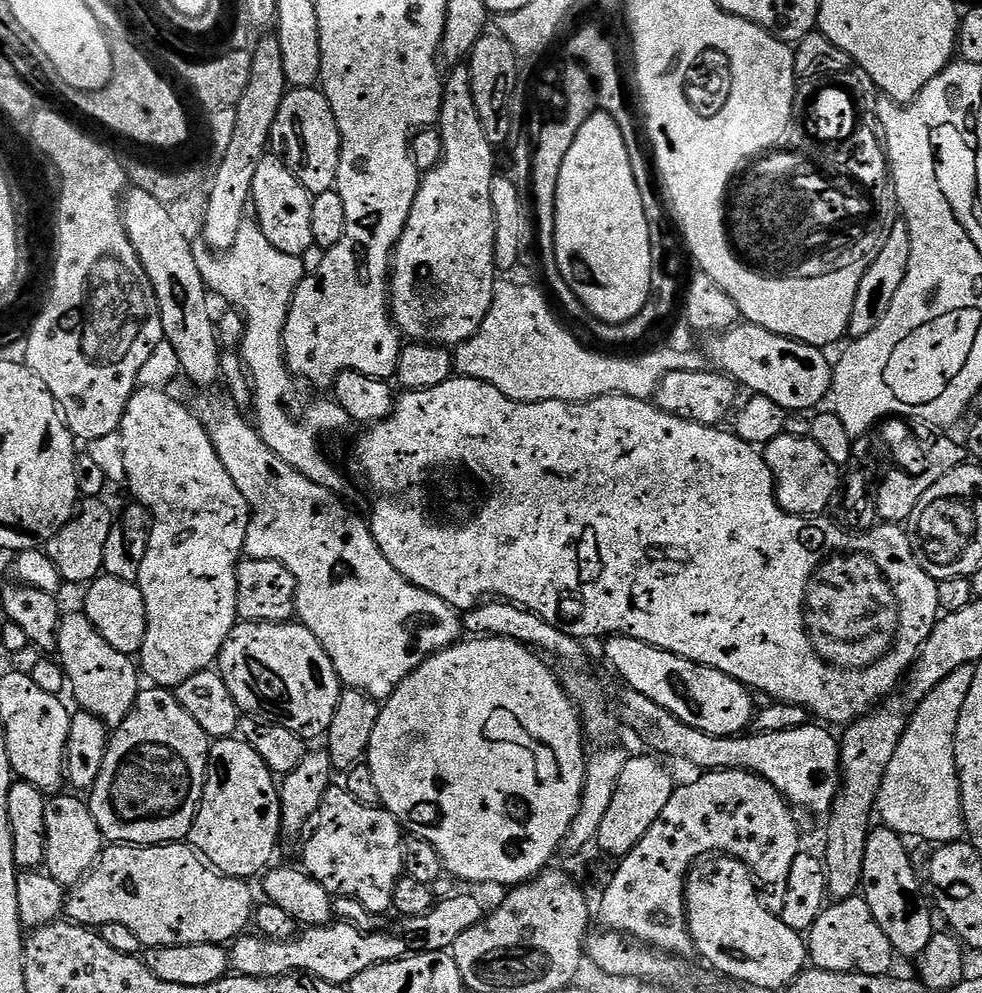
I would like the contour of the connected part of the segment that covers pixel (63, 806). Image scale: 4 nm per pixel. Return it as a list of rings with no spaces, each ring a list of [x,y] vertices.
[[[49,795],[46,802],[46,854],[43,867],[58,883],[75,886],[96,867],[106,841],[98,830],[98,822],[94,822],[87,799],[64,795]]]

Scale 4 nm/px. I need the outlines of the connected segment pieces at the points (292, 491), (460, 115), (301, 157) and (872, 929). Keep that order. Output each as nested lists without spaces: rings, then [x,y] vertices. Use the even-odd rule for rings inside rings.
[[[224,394],[208,396],[205,400],[198,401],[196,408],[195,411],[199,415],[202,426],[210,434],[210,442],[214,446],[214,450],[218,450],[218,458],[222,458],[222,466],[226,466],[226,474],[230,474],[230,478],[234,478],[234,486],[238,486],[238,490],[242,490],[242,498],[246,498],[246,502],[252,511],[252,521],[248,527],[246,542],[244,543],[244,556],[254,560],[277,560],[279,564],[286,566],[286,570],[290,570],[290,574],[294,574],[296,579],[296,616],[299,623],[308,628],[310,634],[314,634],[320,639],[322,650],[326,650],[330,662],[334,662],[334,670],[344,688],[357,688],[359,692],[366,692],[373,696],[375,700],[383,702],[388,699],[390,694],[394,694],[397,686],[427,656],[432,656],[444,648],[449,648],[451,644],[457,643],[461,639],[461,613],[450,607],[446,602],[442,602],[442,598],[438,598],[421,588],[416,588],[402,574],[398,574],[398,570],[394,570],[394,566],[390,566],[390,562],[386,562],[386,554],[382,554],[378,542],[373,538],[369,521],[365,517],[363,520],[362,517],[355,516],[340,501],[343,499],[337,493],[318,486],[318,482],[310,482],[310,478],[302,478],[302,474],[298,474],[298,470],[294,470],[294,466],[286,466],[286,462],[282,462],[282,458],[278,458],[278,454],[274,454],[274,450],[270,450],[270,446],[266,446],[266,442],[262,442],[253,421],[249,417],[248,420],[244,417],[245,413],[236,407],[231,398]]]
[[[460,62],[453,72],[443,77],[444,93],[438,131],[442,138],[442,158],[434,170],[423,173],[410,210],[410,218],[402,230],[392,253],[390,269],[390,311],[392,323],[401,337],[418,344],[459,346],[482,326],[492,305],[498,283],[494,262],[494,206],[490,206],[490,182],[498,174],[494,145],[482,130],[478,106],[474,106],[472,75],[467,63]]]
[[[319,87],[292,88],[285,93],[278,110],[278,118],[274,118],[270,148],[275,155],[284,159],[294,178],[298,178],[298,182],[302,182],[302,186],[313,196],[335,189],[340,161],[340,131],[330,110],[330,102]]]
[[[860,894],[848,900],[829,903],[811,930],[806,933],[806,943],[808,958],[813,968],[871,976],[887,976],[893,971],[894,953],[890,938],[882,934],[882,926],[874,922],[874,914],[870,914],[870,906],[866,906],[864,897]]]

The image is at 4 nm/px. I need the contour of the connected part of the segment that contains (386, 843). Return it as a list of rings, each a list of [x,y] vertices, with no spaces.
[[[333,786],[322,798],[318,819],[311,829],[312,837],[304,844],[303,871],[307,872],[333,897],[345,896],[357,900],[365,910],[377,914],[393,911],[394,886],[404,875],[404,838],[400,823],[383,806],[358,802],[348,793],[347,787]]]

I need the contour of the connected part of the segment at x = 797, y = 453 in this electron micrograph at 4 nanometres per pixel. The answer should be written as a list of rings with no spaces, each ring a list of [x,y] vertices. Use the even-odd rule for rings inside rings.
[[[779,436],[763,445],[762,455],[764,461],[772,471],[772,482],[776,486],[776,501],[780,503],[780,509],[791,516],[803,516],[816,518],[829,511],[834,494],[840,489],[842,479],[841,469],[830,458],[826,458],[826,450],[818,446],[812,439],[806,436]]]

